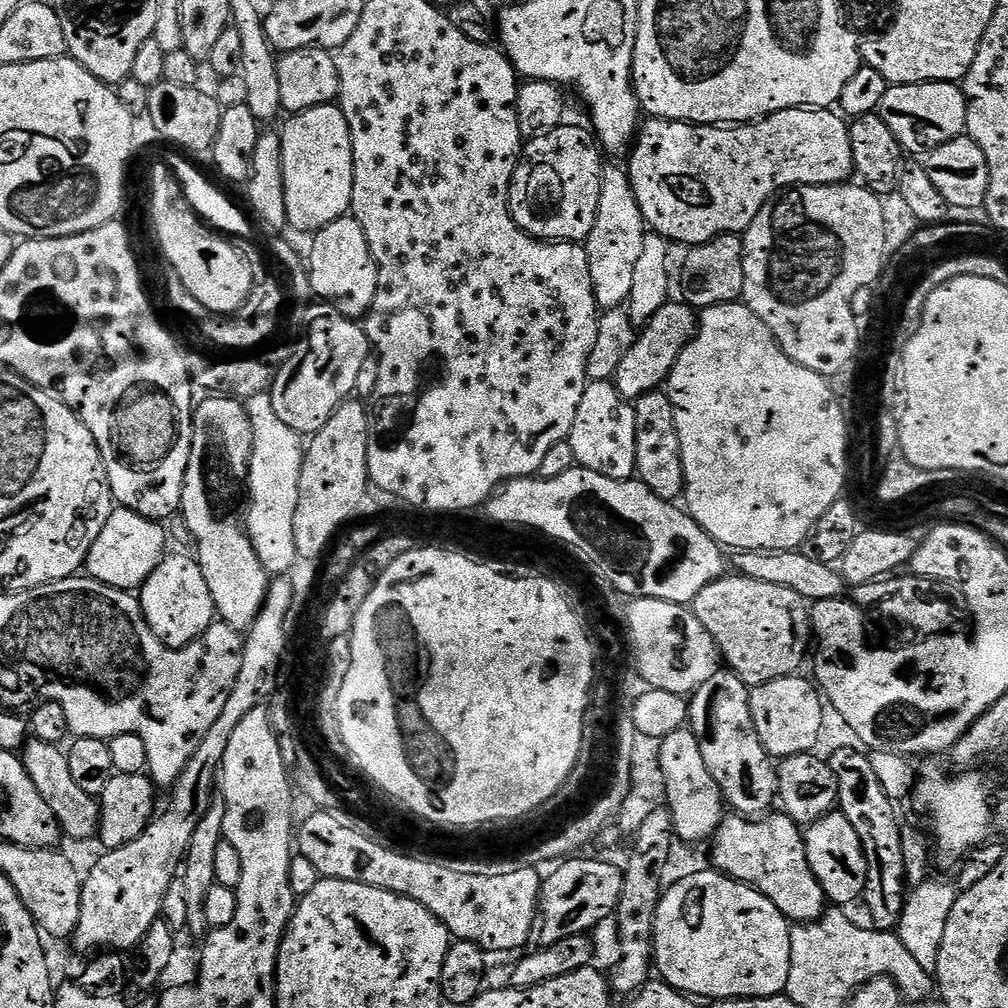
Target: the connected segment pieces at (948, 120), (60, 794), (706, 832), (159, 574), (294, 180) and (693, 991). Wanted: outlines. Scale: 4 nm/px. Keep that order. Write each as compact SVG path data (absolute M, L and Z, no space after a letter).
M959 83L950 84L897 84L889 87L886 98L882 98L878 114L890 130L894 130L894 138L898 138L901 149L905 153L913 152L913 157L924 158L938 146L950 142L954 138L965 135L966 110L968 100L964 96L963 87Z
M32 738L22 749L22 759L26 774L30 774L34 786L38 786L38 794L42 794L42 798L46 798L46 806L54 810L61 833L72 840L88 840L91 836L93 839L100 831L100 802L97 797L86 794L78 782L74 782L67 751L63 747Z
M685 726L663 737L660 766L668 787L666 804L672 810L675 835L691 846L699 845L699 840L711 841L725 818L726 801L724 792L718 786L714 774L710 774L705 758L702 757L701 744L689 727Z
M165 555L154 574L150 574L150 578L146 578L138 590L140 608L150 630L154 630L156 637L172 648L184 648L197 640L216 616L216 607L210 598L210 586L206 586L206 578L202 578L200 562L188 556Z
M335 103L297 112L282 128L282 166L288 228L321 232L352 206L354 166L350 126Z
M700 870L684 881L673 883L663 893L660 905L657 908L655 935L654 935L654 968L659 979L670 985L678 992L683 992L692 998L705 996L708 1002L725 1000L726 998L766 998L767 996L779 996L787 989L790 978L790 934L792 929L790 921L774 906L770 898L766 898L757 888L751 888L749 884L743 884L733 880L731 876L725 876L723 872L715 870Z

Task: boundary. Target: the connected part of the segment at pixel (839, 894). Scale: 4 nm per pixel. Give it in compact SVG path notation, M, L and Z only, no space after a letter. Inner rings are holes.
M833 810L820 820L807 825L804 832L806 858L810 862L810 870L814 878L822 886L825 897L832 900L833 905L848 906L861 899L864 895L866 878L868 877L868 863L862 842L858 838L858 830L850 826L850 822L839 812Z

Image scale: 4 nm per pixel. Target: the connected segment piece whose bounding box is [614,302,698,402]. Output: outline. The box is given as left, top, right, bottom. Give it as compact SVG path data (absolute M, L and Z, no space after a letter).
M669 302L643 325L630 350L618 366L614 383L627 400L636 401L642 394L657 391L674 370L682 350L692 341L698 331L698 316L690 305L683 302Z

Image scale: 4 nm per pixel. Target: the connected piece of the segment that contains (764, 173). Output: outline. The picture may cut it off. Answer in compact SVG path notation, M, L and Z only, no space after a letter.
M789 110L775 112L771 118L755 121L754 126L685 126L680 120L645 119L635 137L634 151L627 157L629 160L628 164L626 163L626 171L630 182L635 187L638 206L644 215L645 225L650 226L653 233L663 236L669 242L677 240L678 243L684 244L683 246L705 244L708 240L713 240L715 236L747 232L749 224L754 222L754 218L760 213L762 206L787 189L801 184L845 183L854 172L852 151L850 150L850 138L846 134L845 121L836 120L835 115L837 116L837 113L832 110Z

